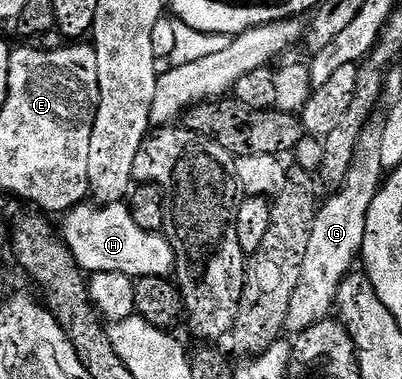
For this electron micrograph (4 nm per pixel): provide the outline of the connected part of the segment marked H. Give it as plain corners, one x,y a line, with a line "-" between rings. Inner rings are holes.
85,202
68,209
64,220
64,232
62,228
62,239
71,250
76,265
85,274
94,272
121,272
133,278
144,276
171,277
176,267
176,255
172,249
173,241
167,235
160,232
147,232
134,222
132,209
127,203
105,204
97,206
95,203

